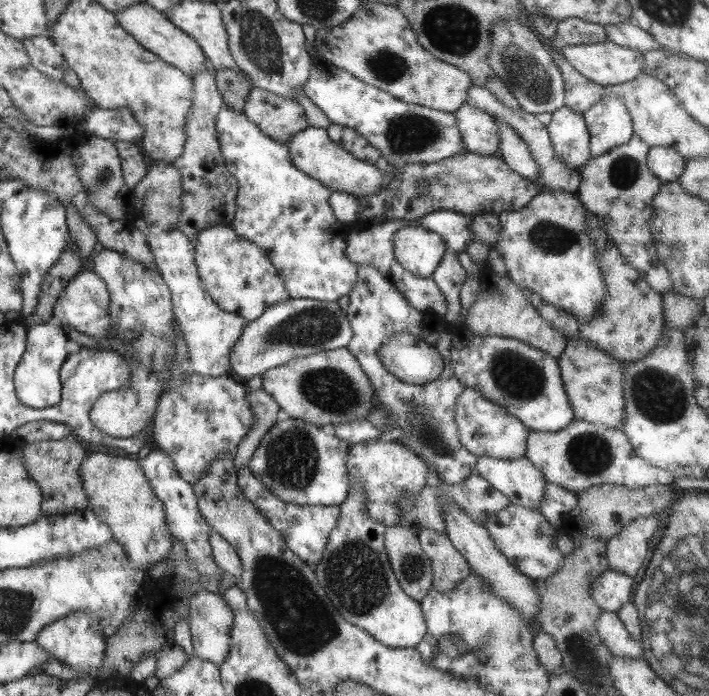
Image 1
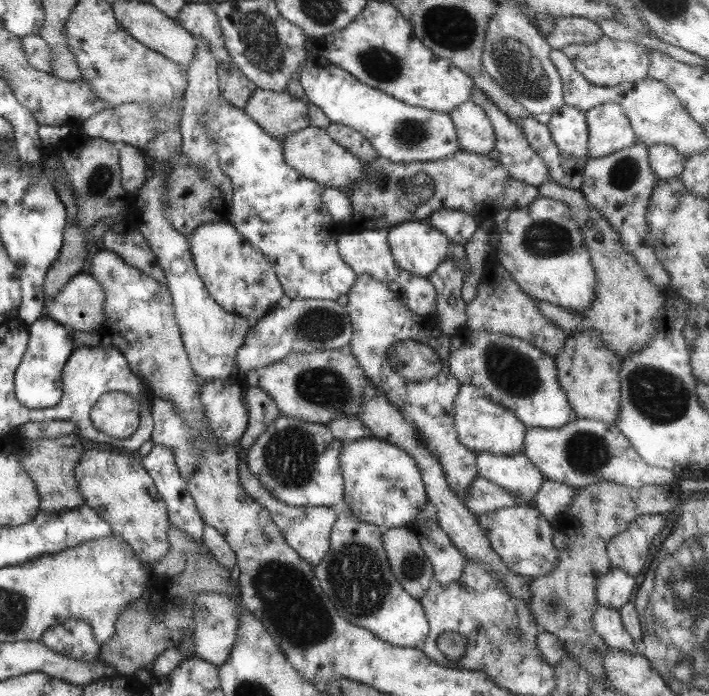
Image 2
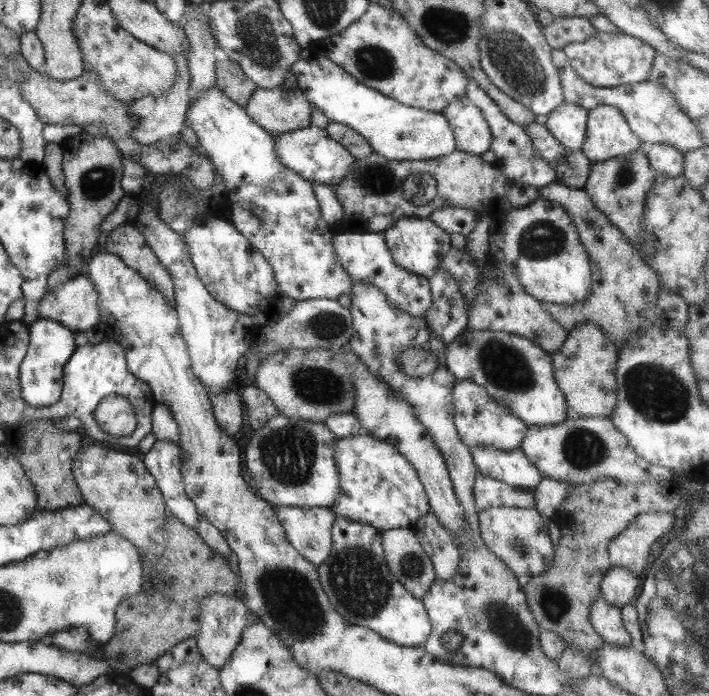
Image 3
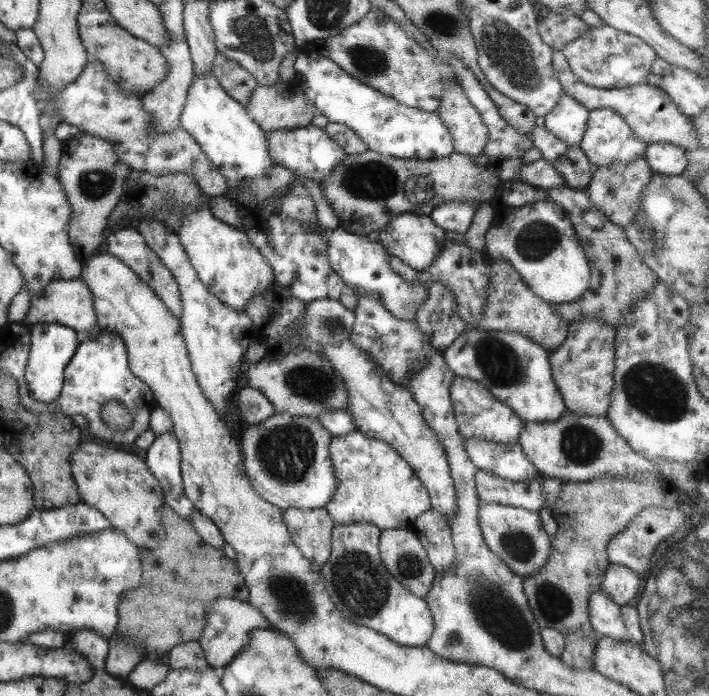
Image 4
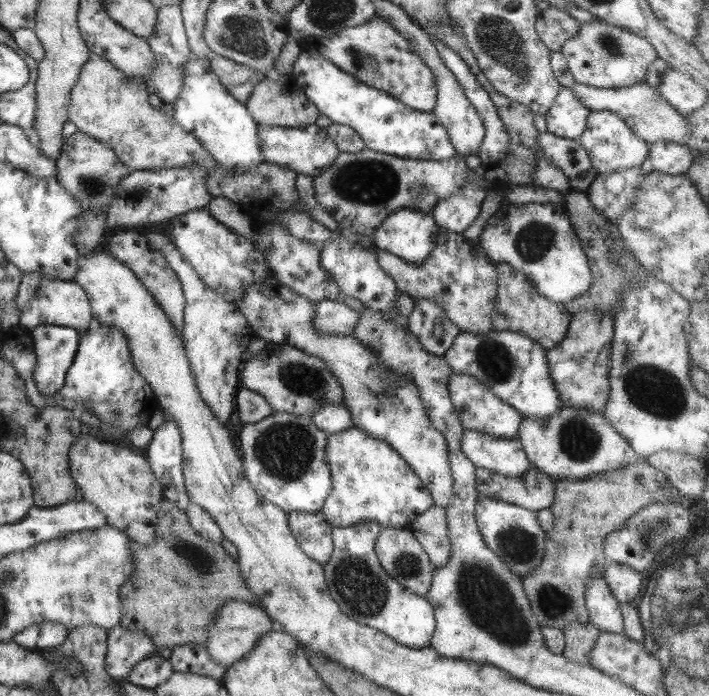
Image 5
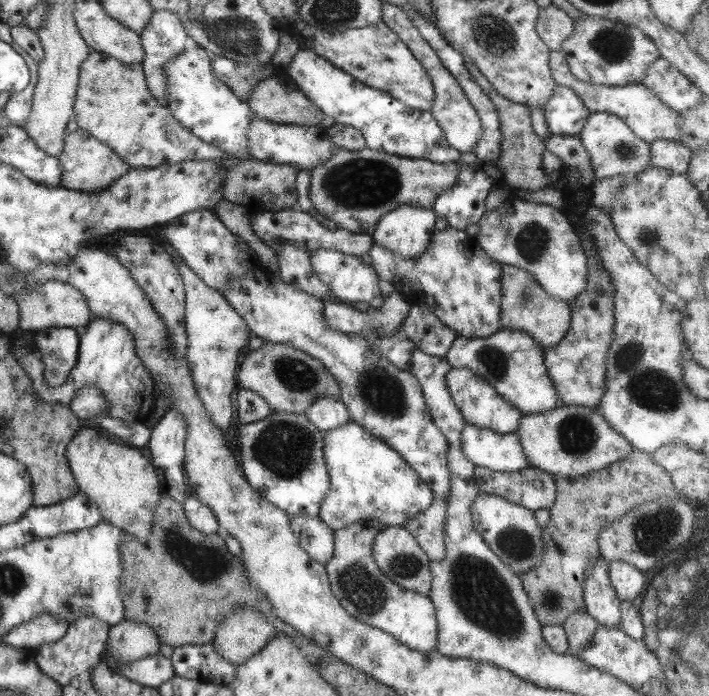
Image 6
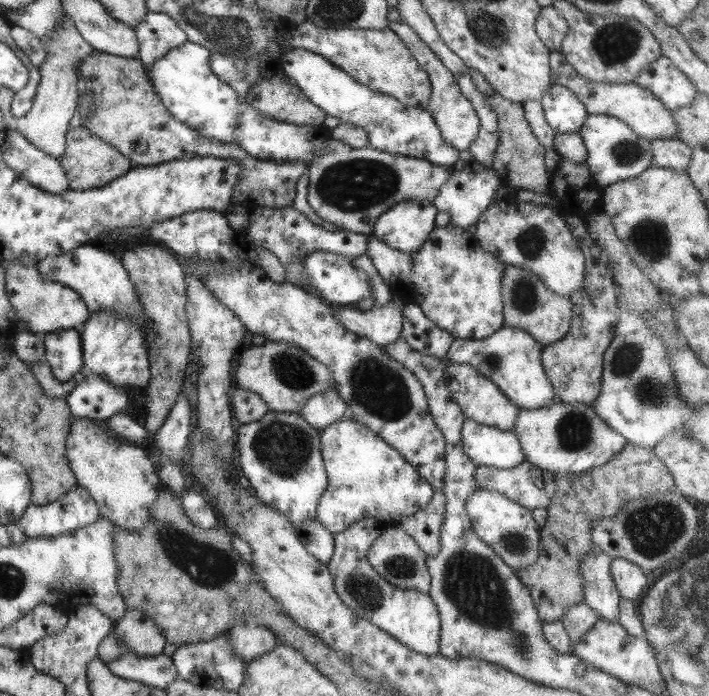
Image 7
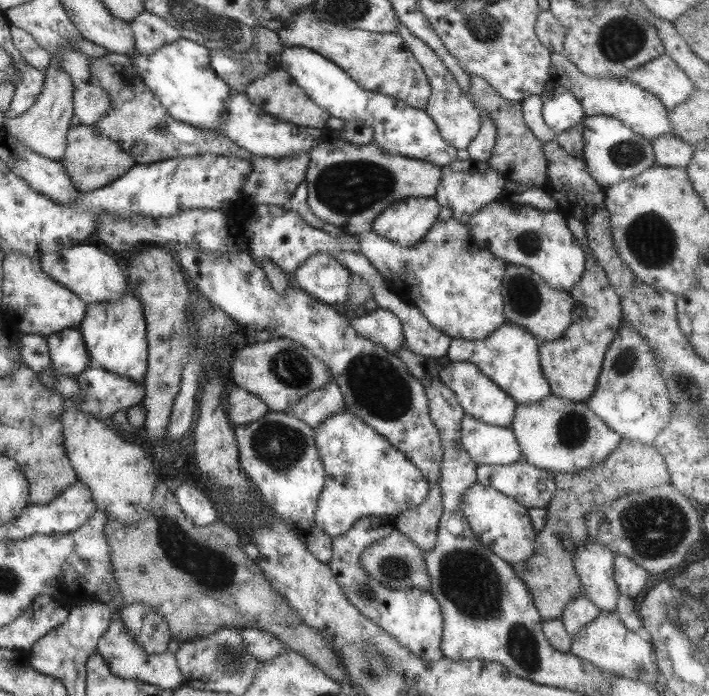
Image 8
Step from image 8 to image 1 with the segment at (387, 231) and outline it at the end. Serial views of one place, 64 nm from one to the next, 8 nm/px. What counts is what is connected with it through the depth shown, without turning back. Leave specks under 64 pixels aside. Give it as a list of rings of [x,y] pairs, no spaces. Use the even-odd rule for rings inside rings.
[[[419,226],[395,231],[393,252],[396,261],[413,276],[430,278],[447,250],[443,239]]]

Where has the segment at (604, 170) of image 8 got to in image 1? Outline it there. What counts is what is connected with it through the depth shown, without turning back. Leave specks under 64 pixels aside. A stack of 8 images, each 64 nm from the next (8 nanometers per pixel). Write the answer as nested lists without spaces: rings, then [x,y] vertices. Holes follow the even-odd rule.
[[[615,95],[601,97],[584,113],[591,157],[627,142],[633,135],[632,120],[624,102]]]

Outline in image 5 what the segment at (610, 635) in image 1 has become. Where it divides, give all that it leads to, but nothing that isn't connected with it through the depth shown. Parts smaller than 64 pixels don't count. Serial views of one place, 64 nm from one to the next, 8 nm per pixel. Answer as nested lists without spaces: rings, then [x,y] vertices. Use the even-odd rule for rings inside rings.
[[[596,574],[585,589],[584,605],[588,622],[601,632],[623,634],[620,604],[613,598],[602,574]]]

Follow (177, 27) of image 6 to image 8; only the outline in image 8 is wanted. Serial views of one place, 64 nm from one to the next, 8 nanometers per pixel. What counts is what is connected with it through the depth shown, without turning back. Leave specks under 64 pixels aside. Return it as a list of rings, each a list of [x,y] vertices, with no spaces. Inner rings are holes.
[[[145,10],[134,16],[134,19],[127,24],[133,31],[134,50],[145,56],[149,56],[164,44],[171,44],[181,37],[179,31],[164,18]]]

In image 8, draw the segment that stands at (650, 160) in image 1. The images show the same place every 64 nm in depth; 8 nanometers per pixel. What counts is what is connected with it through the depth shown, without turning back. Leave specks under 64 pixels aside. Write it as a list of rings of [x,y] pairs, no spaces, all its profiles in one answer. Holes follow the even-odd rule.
[[[673,133],[658,136],[649,142],[656,166],[686,169],[691,161],[692,147]]]

